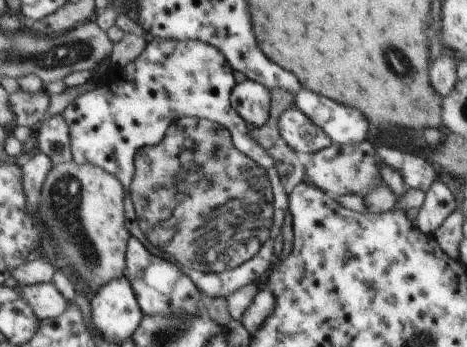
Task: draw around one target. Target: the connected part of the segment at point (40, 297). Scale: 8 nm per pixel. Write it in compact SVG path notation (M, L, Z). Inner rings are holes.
M53 282L18 286L17 290L39 321L59 316L71 303L59 293Z

